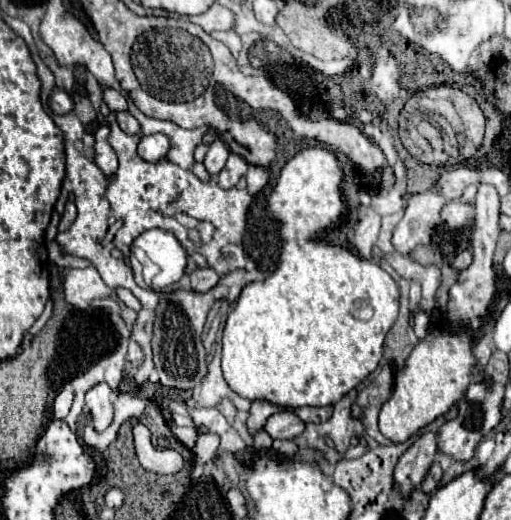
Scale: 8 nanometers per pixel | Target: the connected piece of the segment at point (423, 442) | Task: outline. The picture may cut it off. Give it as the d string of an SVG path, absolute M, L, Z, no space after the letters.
M424 433L398 461L394 469L394 481L404 499L410 499L410 493L424 481L436 455L434 433Z

